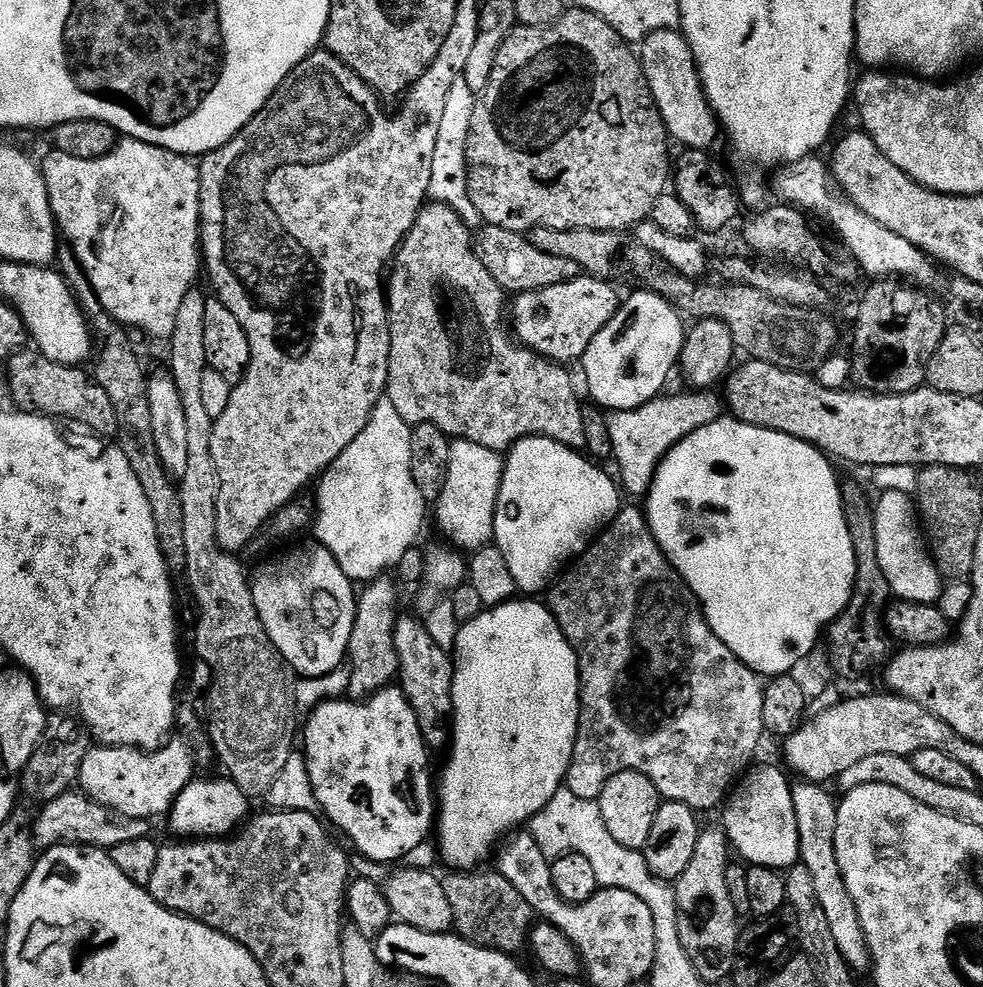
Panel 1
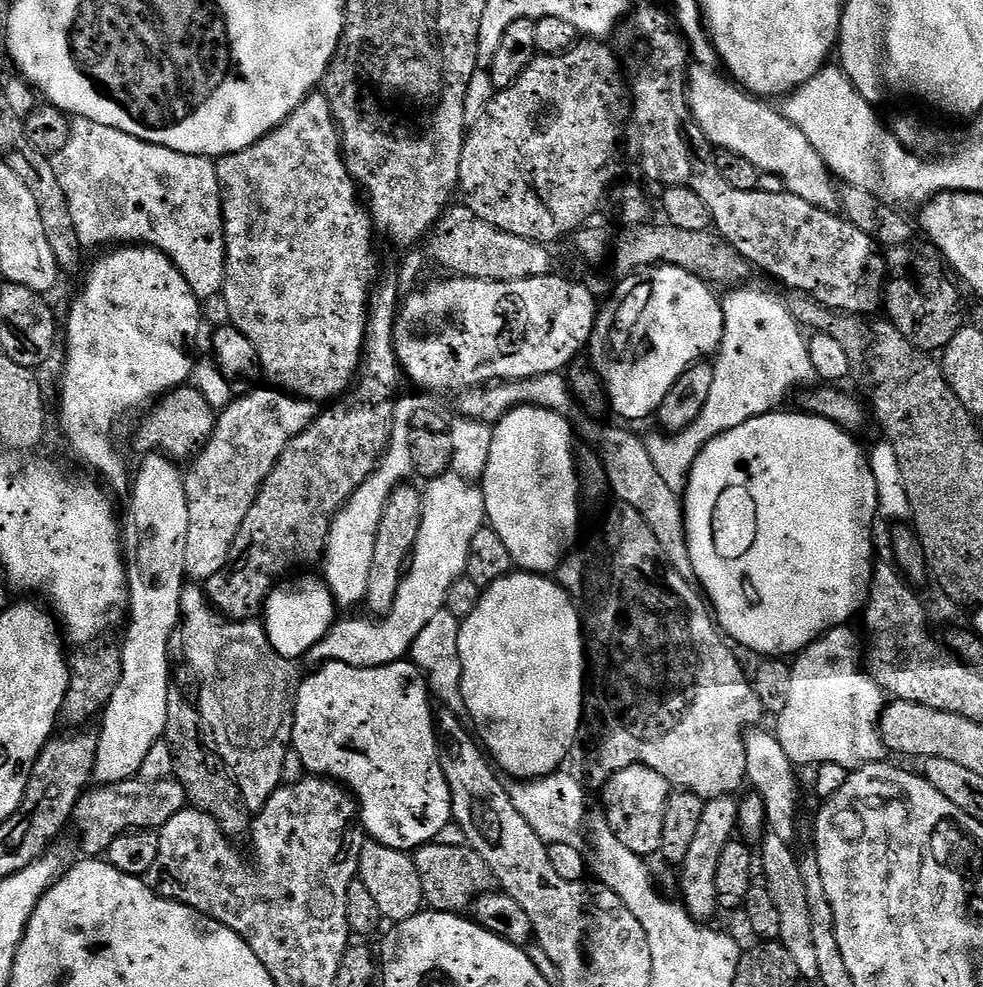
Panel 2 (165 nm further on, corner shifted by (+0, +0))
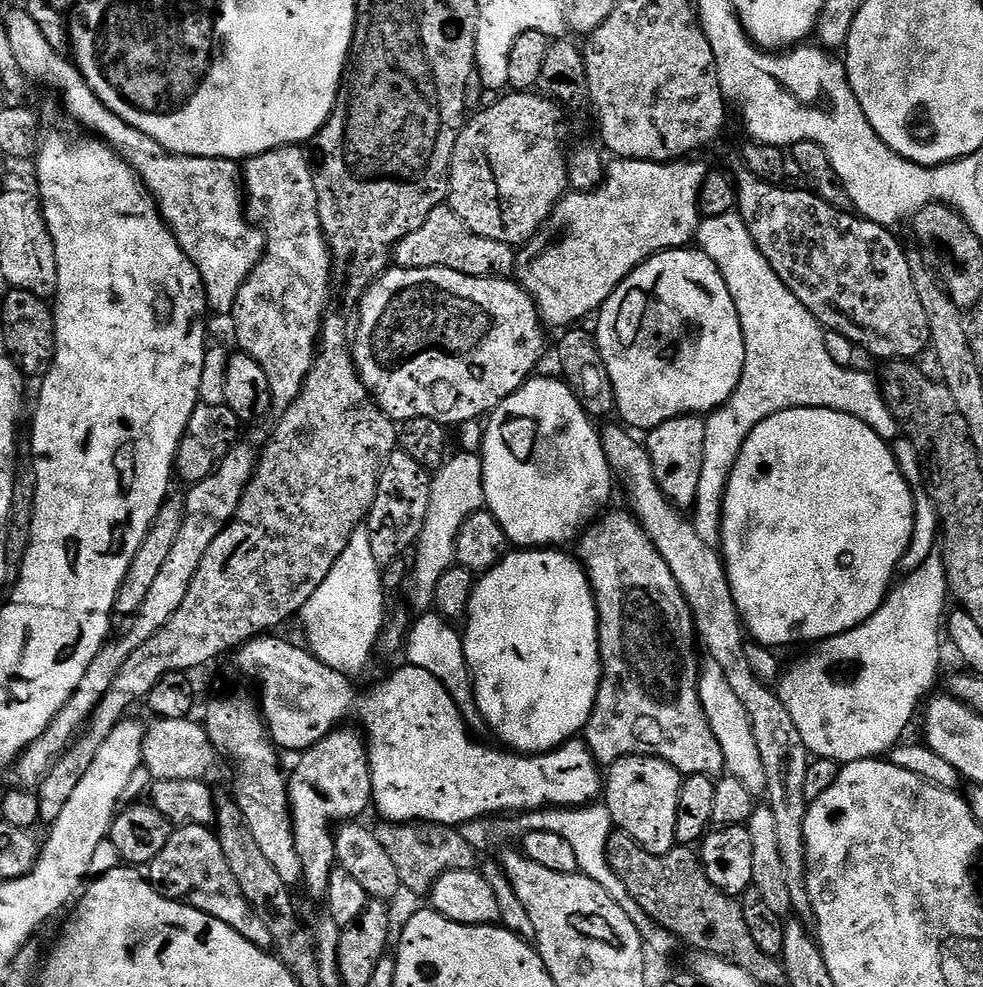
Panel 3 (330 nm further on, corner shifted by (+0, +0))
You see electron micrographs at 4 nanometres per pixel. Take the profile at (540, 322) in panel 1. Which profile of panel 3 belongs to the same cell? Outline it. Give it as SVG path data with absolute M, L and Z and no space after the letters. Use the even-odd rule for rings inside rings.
M392 266L380 279L372 283L366 295L360 299L358 323L354 328L352 356L356 360L356 369L362 382L372 393L376 404L391 420L403 422L412 420L415 416L421 416L422 418L434 418L439 424L445 426L459 426L468 420L480 420L487 417L502 401L510 398L510 394L518 391L527 380L533 379L534 373L537 371L535 368L539 366L540 359L544 356L544 331L546 331L546 325L540 318L540 312L537 310L535 302L532 301L532 296L515 279L467 276L458 274L458 270L446 270L445 268L406 270Z

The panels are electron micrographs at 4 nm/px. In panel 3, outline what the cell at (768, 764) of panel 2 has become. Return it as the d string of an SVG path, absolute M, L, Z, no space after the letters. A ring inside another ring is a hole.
M705 659L700 675L700 697L703 710L718 744L722 746L724 765L727 775L738 778L738 782L746 782L746 790L753 794L764 794L768 791L766 766L762 764L762 754L758 752L758 742L754 742L754 730L750 726L750 714L746 714L746 706L734 694L730 682L726 682L726 674L722 674L722 666L718 662Z

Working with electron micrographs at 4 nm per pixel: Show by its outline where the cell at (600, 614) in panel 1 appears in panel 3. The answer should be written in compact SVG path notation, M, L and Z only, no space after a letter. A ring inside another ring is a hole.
M608 510L603 513L579 537L578 545L580 544L580 552L578 551L579 559L582 561L584 565L585 572L588 573L588 580L592 584L592 590L596 594L596 613L598 614L598 618L600 619L600 663L602 665L602 671L600 674L600 685L598 686L598 690L596 691L596 701L594 702L594 706L592 707L592 713L590 714L590 718L588 719L588 725L583 730L582 739L585 744L587 744L588 749L591 750L592 756L596 759L597 764L601 766L607 766L613 764L614 762L618 762L622 758L626 758L627 756L657 756L658 758L662 758L666 762L670 762L672 765L680 771L681 776L711 776L713 778L719 777L721 773L725 771L724 765L724 755L722 754L722 746L718 744L718 738L714 736L714 730L711 729L711 724L708 721L708 718L703 710L703 702L700 697L700 675L701 669L698 667L698 660L696 664L696 648L698 652L698 637L696 634L696 624L692 621L692 611L690 610L690 606L686 602L686 598L682 594L682 590L678 586L678 582L674 578L674 574L670 570L670 566L666 566L666 562L662 558L662 554L658 554L658 550L654 546L654 542L648 537L646 534L646 530L643 526L641 526L639 520L636 519L635 515L631 511L625 510L625 512L612 512L613 510Z

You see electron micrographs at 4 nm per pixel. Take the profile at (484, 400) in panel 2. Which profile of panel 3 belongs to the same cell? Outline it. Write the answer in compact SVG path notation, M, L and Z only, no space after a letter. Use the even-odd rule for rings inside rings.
M616 424L600 432L604 453L609 464L618 473L619 479L621 476L628 486L628 492L632 495L631 511L654 542L658 554L662 554L666 566L670 566L692 611L692 621L696 624L699 643L703 651L704 648L708 651L707 659L722 666L726 682L730 682L734 694L738 694L742 706L746 706L746 714L750 714L754 742L758 742L758 752L762 754L762 764L766 766L766 804L772 809L778 829L778 850L782 853L782 867L786 870L792 910L807 928L815 929L816 915L807 886L808 863L804 841L804 823L810 803L806 794L809 750L780 697L769 685L754 678L754 670L750 670L750 661L746 659L746 629L740 618L738 606L734 602L734 594L730 590L723 555L713 545L702 542L702 538L698 538L694 530L691 519L681 509L672 505L666 494L662 494L654 478L654 466L650 462L647 447L641 441L639 444L627 427Z

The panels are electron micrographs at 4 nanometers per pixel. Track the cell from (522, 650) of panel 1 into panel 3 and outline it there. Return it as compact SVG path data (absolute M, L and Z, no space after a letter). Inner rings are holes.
M530 548L527 550L512 550L504 559L494 566L491 572L483 573L475 581L470 606L466 613L468 625L462 628L464 637L464 653L468 669L472 672L472 685L476 687L478 710L484 715L484 721L494 733L501 745L521 754L543 754L560 747L577 734L583 733L588 725L592 707L596 701L596 691L600 685L602 665L600 663L600 619L596 613L596 594L588 580L584 565L575 555L567 556L567 551L554 548Z

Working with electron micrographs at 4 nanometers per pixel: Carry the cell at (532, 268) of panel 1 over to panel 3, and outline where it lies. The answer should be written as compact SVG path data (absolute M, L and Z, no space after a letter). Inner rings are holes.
M441 206L430 210L430 218L414 230L414 234L406 234L396 244L394 264L397 268L418 270L419 268L445 268L458 270L458 274L467 276L491 276L508 278L517 271L518 252L513 245L506 242L494 242L494 238L482 238L454 214L454 210Z

